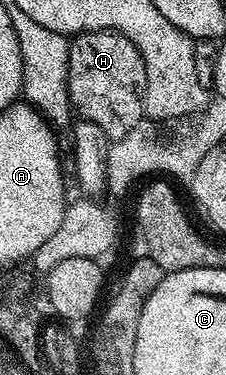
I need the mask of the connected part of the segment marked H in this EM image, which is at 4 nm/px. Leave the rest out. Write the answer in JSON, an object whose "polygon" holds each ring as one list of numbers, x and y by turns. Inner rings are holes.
{"polygon":[[102,27,79,32,70,41,66,82,73,112,83,121,96,123,111,142,127,137,143,124,140,94,146,87,146,68,140,51,124,35]]}

